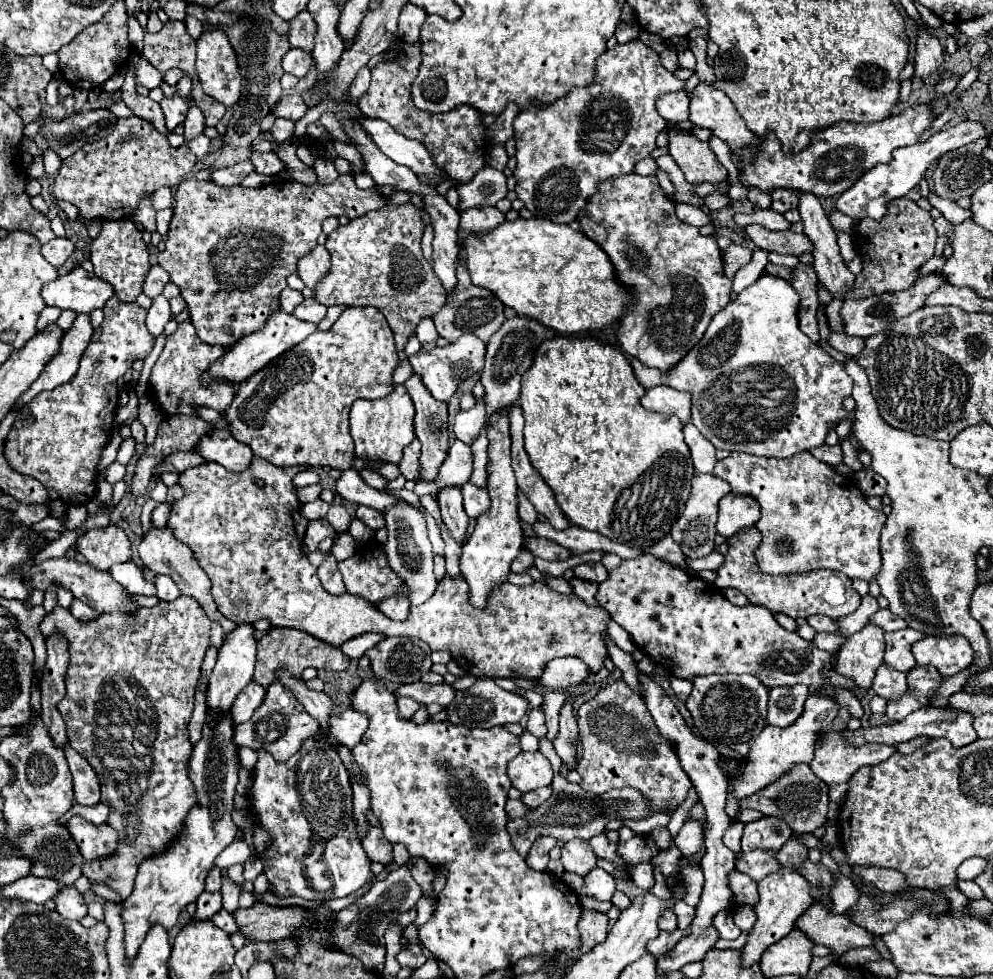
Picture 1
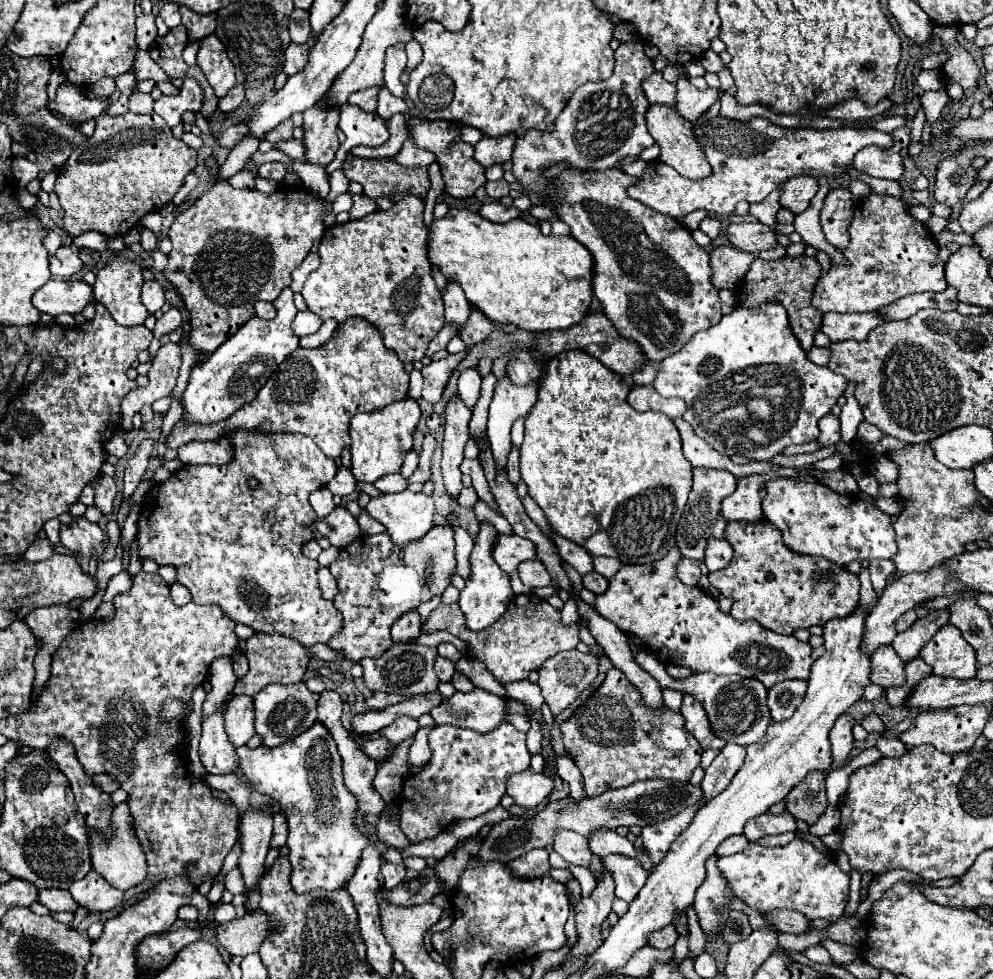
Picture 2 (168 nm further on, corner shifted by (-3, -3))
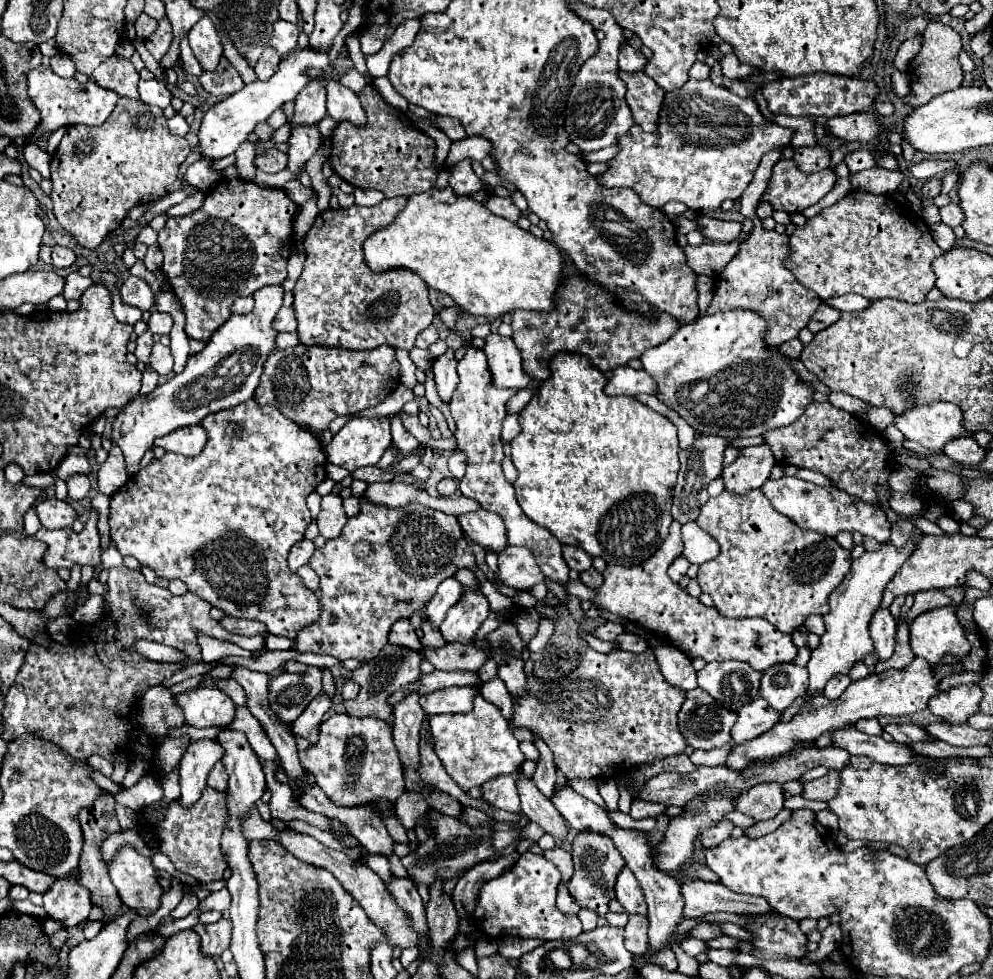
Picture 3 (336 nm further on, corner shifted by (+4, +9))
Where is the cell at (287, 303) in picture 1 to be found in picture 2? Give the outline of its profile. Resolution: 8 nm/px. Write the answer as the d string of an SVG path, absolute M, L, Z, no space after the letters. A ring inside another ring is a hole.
M256 302L256 306L254 306L254 314L256 314L258 318L272 320L272 318L276 316L276 310L274 310L274 306L272 306L270 302Z

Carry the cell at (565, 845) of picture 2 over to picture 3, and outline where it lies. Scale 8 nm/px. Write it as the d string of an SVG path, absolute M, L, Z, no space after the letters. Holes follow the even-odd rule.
M521 776L519 780L519 794L521 794L521 812L531 820L537 822L547 834L555 840L565 842L569 836L569 826L559 810L553 806L549 798L545 798L533 784L531 778Z

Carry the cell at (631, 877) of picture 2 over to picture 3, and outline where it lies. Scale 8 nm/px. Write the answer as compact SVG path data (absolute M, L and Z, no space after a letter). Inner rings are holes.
M623 866L621 874L617 876L615 894L617 894L617 900L625 906L627 914L647 914L645 894L641 892L639 880L627 866Z

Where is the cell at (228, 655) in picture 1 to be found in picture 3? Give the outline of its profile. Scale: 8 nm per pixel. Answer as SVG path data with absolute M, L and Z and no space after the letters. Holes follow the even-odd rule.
M195 740L189 744L179 762L181 774L181 804L191 806L201 796L207 774L217 760L223 758L223 746L215 740Z

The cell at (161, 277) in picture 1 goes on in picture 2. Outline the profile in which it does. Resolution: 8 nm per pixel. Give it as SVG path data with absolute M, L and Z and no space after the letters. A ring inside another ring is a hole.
M148 280L142 286L142 294L140 294L142 304L146 306L146 310L150 314L154 314L156 310L160 310L164 306L164 286L158 280Z

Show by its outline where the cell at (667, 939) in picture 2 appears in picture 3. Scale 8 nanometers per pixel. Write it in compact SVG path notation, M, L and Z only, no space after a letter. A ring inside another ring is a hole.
M629 914L629 922L625 926L625 946L631 954L641 956L647 950L647 930L649 930L647 916Z

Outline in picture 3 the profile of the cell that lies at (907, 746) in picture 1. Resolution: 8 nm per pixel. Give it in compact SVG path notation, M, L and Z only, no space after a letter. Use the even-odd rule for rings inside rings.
M877 718L859 720L859 722L855 724L855 728L861 730L861 732L865 732L865 734L869 734L869 736L881 736L881 734L883 734L883 728L881 728L881 724L877 722Z

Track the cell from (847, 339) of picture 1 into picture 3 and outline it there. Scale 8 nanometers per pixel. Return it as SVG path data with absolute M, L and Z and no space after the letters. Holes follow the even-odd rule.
M795 338L795 340L789 340L789 342L781 344L779 350L781 350L783 354L787 354L789 358L799 358L801 352L803 352L803 342L801 342L799 338Z

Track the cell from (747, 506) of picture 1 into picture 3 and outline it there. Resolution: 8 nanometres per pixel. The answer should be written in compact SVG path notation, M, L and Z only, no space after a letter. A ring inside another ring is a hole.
M767 444L743 448L739 458L723 470L721 478L725 482L725 490L735 496L745 496L751 490L761 488L769 480L771 468L775 464L775 456Z

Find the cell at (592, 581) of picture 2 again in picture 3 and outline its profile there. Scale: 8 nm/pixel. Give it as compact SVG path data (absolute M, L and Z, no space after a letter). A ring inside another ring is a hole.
M589 568L589 570L581 572L581 582L587 584L587 586L591 586L591 588L597 588L597 586L601 586L603 576L595 568Z

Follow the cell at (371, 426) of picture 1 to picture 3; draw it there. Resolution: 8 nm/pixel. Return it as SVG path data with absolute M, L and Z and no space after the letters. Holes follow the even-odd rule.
M391 416L381 418L351 418L335 436L329 446L325 446L327 460L331 464L343 466L349 472L363 468L363 466L375 466L383 452L391 446Z

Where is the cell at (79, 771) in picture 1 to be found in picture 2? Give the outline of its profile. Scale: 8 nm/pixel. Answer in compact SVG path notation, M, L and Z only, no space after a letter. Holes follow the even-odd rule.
M102 774L102 776L92 776L92 782L96 784L96 786L100 786L104 792L108 792L108 794L112 794L112 792L116 792L118 788L120 788L120 782L116 782L116 780L112 780L112 776L108 776L108 774Z

